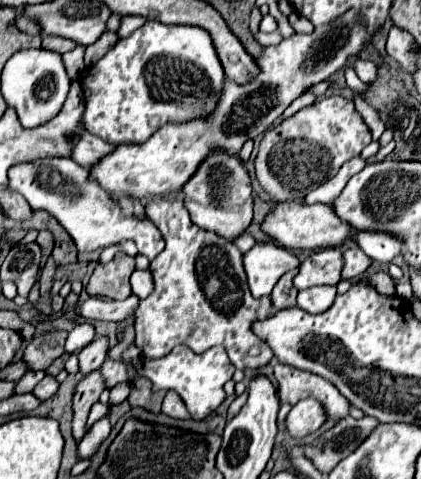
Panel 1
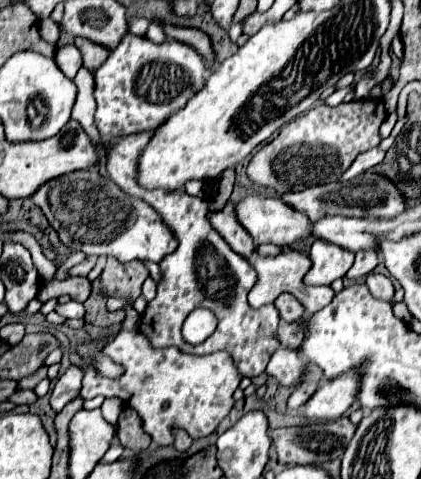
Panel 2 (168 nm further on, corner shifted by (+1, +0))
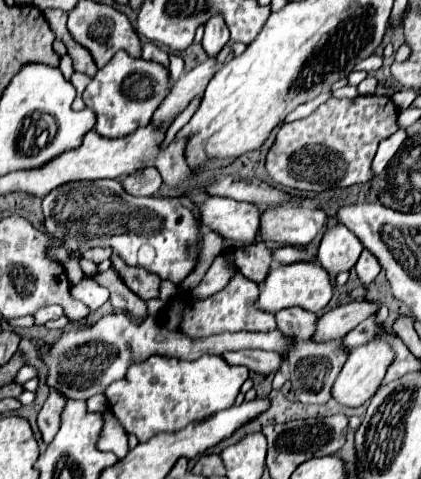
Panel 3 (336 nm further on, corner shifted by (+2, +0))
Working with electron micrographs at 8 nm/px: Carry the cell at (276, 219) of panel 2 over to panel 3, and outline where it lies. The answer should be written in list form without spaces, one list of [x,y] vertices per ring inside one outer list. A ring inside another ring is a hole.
[[[210,197],[206,203],[200,205],[202,223],[214,231],[218,231],[224,239],[240,241],[240,243],[256,243],[260,235],[260,209],[254,203],[240,203],[228,197]]]

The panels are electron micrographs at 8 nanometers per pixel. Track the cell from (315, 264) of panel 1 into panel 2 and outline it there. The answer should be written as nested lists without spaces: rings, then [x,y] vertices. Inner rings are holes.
[[[317,239],[309,253],[313,267],[309,275],[305,277],[305,283],[309,285],[331,285],[335,279],[345,277],[345,273],[353,265],[355,253],[349,249],[343,249],[339,245],[333,245],[329,241]]]

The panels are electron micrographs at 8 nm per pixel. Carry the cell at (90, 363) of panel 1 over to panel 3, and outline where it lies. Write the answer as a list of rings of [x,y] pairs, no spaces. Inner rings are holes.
[[[50,391],[42,411],[38,413],[38,427],[46,443],[50,443],[56,437],[56,431],[60,427],[60,411],[64,411],[64,403],[68,403],[68,399],[64,399],[60,391]]]

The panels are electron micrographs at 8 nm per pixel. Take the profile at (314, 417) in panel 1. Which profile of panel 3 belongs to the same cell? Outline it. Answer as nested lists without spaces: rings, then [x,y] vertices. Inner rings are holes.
[[[372,341],[350,351],[334,387],[332,399],[346,407],[360,407],[380,387],[394,351],[386,341]]]

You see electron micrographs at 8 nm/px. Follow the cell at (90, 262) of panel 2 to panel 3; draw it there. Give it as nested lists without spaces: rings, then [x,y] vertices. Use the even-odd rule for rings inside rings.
[[[94,247],[94,249],[88,249],[88,251],[82,253],[82,257],[90,259],[94,263],[100,263],[104,259],[110,259],[110,255],[112,255],[112,249],[102,249],[102,247]]]

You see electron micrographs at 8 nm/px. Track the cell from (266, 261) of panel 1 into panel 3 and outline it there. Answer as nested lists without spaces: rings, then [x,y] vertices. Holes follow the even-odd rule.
[[[298,261],[298,263],[290,263],[290,265],[274,265],[268,271],[268,277],[264,279],[264,283],[260,285],[260,297],[258,297],[258,309],[276,313],[280,309],[286,307],[302,307],[306,311],[318,313],[322,311],[330,299],[332,299],[332,281],[330,275],[316,263],[316,261]]]

